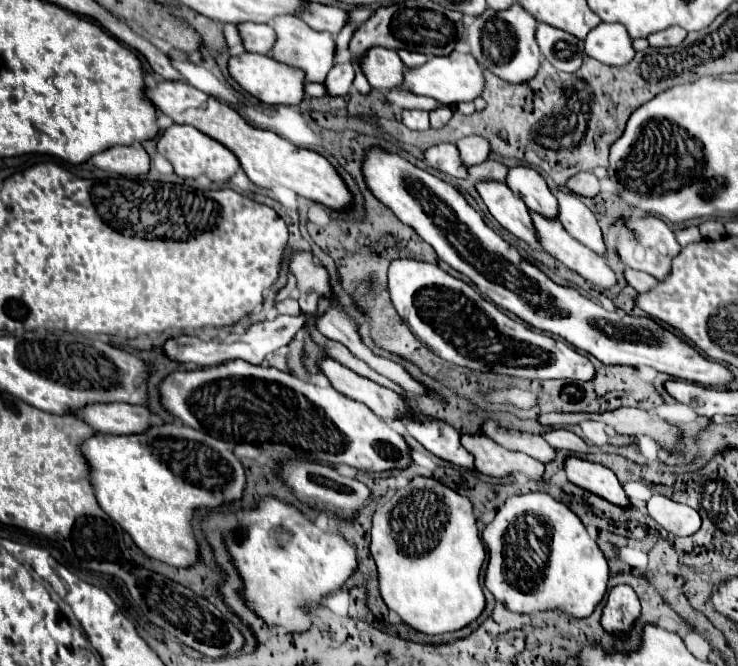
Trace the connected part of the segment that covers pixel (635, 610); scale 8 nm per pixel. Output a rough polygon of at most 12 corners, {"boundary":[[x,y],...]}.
{"boundary":[[629,585],[609,591],[601,627],[623,637],[641,605]]}

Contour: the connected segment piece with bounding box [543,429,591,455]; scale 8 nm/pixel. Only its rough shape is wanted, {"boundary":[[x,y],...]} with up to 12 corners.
{"boundary":[[565,429],[543,435],[551,447],[573,455],[587,455],[591,449],[583,439]]}

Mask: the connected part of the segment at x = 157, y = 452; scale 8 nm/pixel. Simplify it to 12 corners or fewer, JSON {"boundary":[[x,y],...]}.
{"boundary":[[171,423],[83,443],[151,559],[197,563],[197,509],[243,499],[227,441]]}

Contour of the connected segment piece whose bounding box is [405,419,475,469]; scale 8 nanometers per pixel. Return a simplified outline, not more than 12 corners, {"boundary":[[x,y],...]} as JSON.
{"boundary":[[443,421],[405,423],[435,457],[475,469],[459,433]]}

